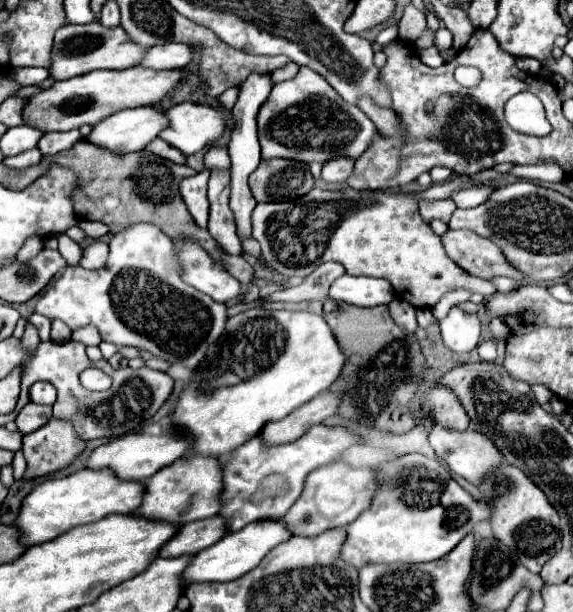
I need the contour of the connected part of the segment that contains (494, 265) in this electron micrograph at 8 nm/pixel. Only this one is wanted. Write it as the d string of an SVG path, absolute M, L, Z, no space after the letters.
M449 230L441 236L445 252L461 266L465 272L479 276L479 278L493 278L493 276L509 276L521 278L521 272L507 264L501 250L487 238L477 236L469 230Z

